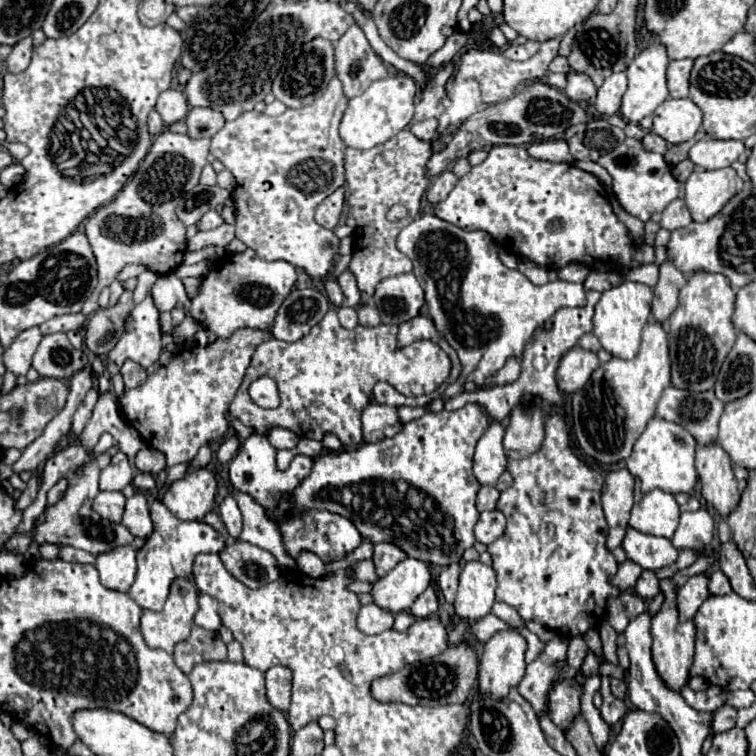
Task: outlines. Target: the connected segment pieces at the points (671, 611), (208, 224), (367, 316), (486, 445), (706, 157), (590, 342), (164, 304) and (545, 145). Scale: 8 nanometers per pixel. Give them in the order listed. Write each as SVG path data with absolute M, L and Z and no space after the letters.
M663 579L659 583L661 591L665 593L665 603L661 607L661 611L657 615L653 615L653 623L651 623L651 637L653 637L653 663L655 669L659 673L659 677L663 679L663 683L673 689L673 691L681 691L687 681L689 681L689 671L693 665L693 655L695 655L695 627L691 621L681 623L677 619L677 607L675 607L675 591L673 591L673 583L671 579Z
M207 211L203 217L201 217L201 221L197 223L197 227L199 227L199 231L209 231L209 229L215 229L215 227L219 227L219 225L223 225L223 219L221 219L221 215L217 213L217 211Z
M359 305L357 307L357 313L359 313L359 325L369 325L369 327L375 327L381 323L381 317L379 317L379 311L371 305Z
M493 421L477 443L473 457L473 473L481 485L495 485L507 467L507 457L501 445L503 431L503 425Z
M701 139L697 141L691 151L689 151L689 159L703 167L703 169L721 169L721 167L729 167L733 161L737 161L737 157L745 151L743 141L735 141L735 139Z
M585 333L585 335L579 339L579 345L581 345L583 349L587 349L587 351L593 351L593 353L597 353L597 351L601 349L601 343L599 343L599 339L597 339L593 333Z
M161 275L157 279L157 283L153 285L153 291L151 291L151 297L153 297L155 307L161 313L171 311L177 303L181 303L185 307L189 305L189 297L187 297L183 283L179 279L169 279L169 275Z
M561 139L555 141L543 141L543 143L533 143L527 147L529 155L533 159L543 159L543 161L567 161L573 163L573 157L567 149L567 143Z

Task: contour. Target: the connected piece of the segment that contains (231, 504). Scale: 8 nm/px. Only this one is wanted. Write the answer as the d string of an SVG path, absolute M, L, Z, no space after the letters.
M227 495L225 501L221 503L221 519L223 519L229 535L237 539L241 533L241 513L239 513L237 501L231 495Z

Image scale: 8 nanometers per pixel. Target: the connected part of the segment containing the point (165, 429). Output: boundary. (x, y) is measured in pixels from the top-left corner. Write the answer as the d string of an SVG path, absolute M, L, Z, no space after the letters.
M241 327L231 337L227 337L227 339L219 337L213 343L209 343L207 347L181 349L179 353L173 355L169 365L163 365L155 373L151 373L149 379L141 387L125 389L125 395L119 399L119 405L125 413L125 419L141 433L143 441L149 447L161 451L167 457L167 467L173 467L173 465L183 463L183 461L189 463L203 445L217 447L223 443L223 439L231 427L231 423L227 419L229 405L235 399L235 393L243 381L243 375L251 363L251 357L255 353L257 345L261 345L269 339L273 339L271 329L263 331L263 329Z

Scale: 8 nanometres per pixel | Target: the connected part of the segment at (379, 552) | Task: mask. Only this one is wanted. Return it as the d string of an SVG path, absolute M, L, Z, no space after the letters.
M379 543L375 545L375 553L373 553L373 563L375 563L375 573L377 577L385 577L399 561L403 561L407 555L395 547L395 545L387 545L387 543Z

